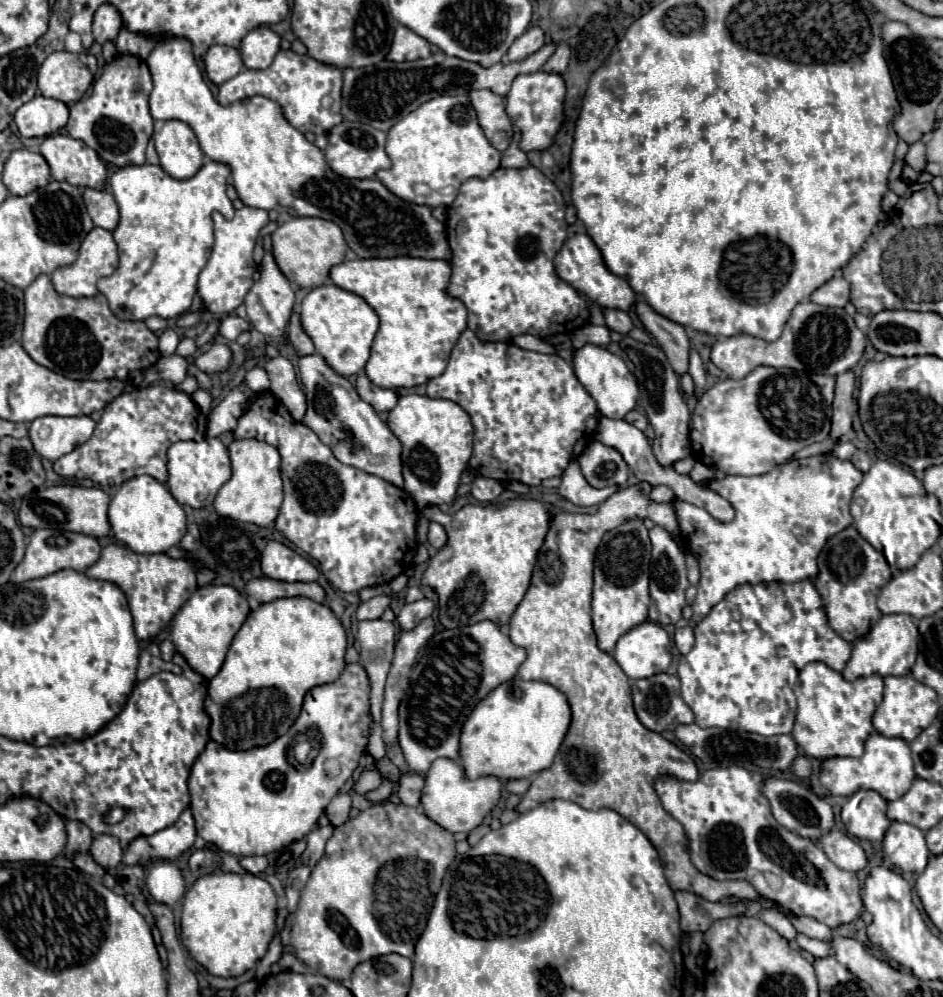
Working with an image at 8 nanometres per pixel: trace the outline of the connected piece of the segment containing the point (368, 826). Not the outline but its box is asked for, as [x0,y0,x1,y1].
[291,801,455,981]

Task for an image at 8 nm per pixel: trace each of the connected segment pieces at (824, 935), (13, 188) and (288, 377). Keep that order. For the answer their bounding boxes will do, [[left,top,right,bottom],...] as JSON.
[[781,909,833,941],[1,149,51,195],[265,355,307,421]]

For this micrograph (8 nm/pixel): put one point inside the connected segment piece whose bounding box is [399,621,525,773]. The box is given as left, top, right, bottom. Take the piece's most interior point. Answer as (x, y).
(457, 668)

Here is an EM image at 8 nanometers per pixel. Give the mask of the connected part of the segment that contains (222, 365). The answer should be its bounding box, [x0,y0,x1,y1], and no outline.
[195,343,231,373]

